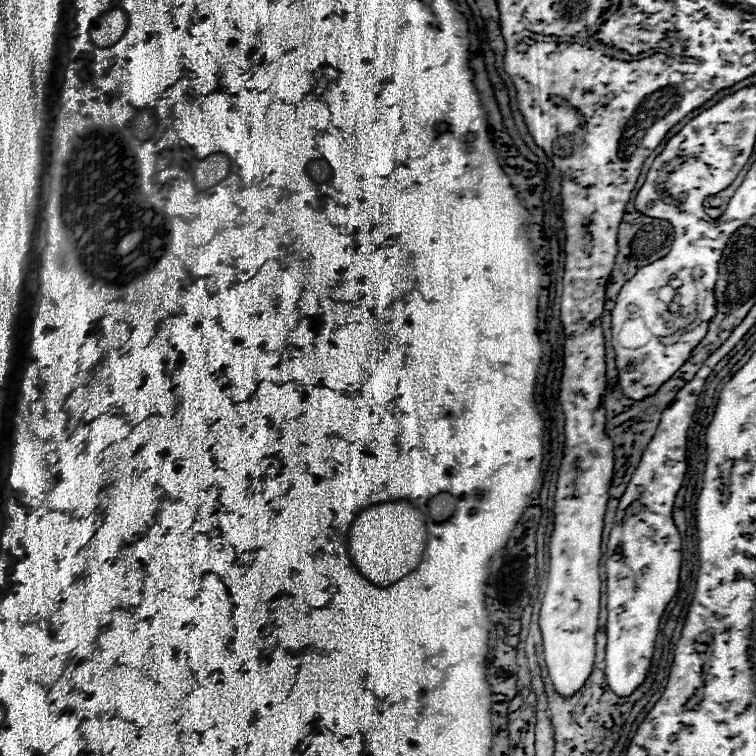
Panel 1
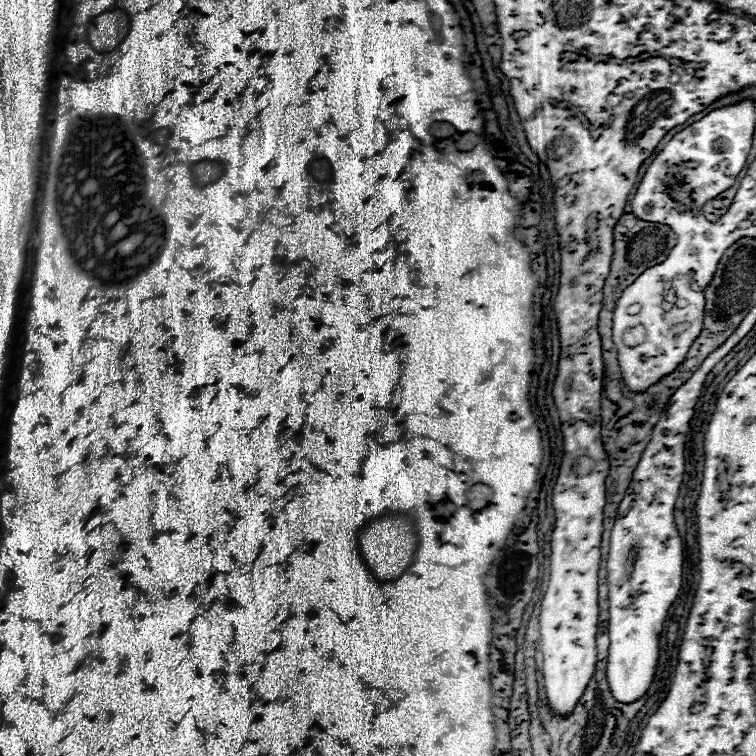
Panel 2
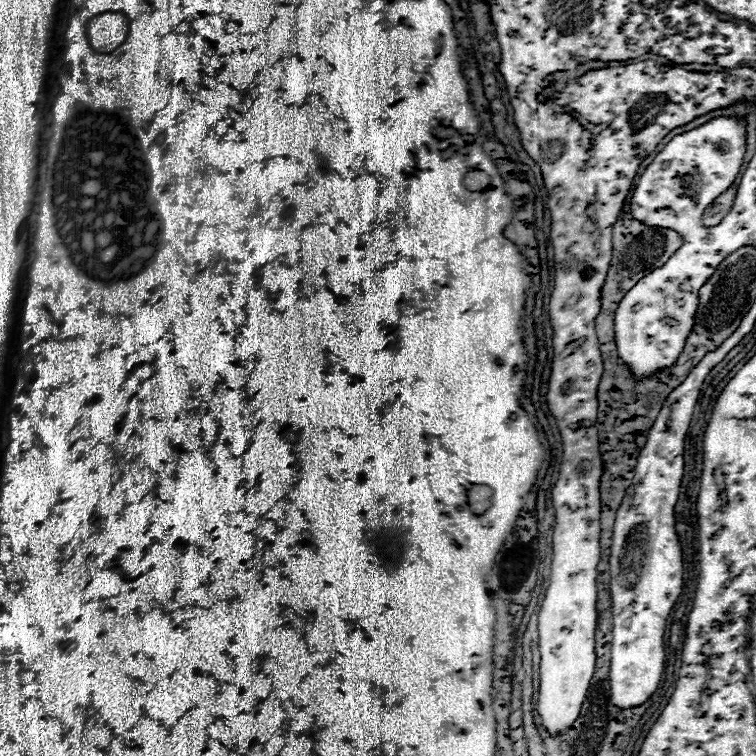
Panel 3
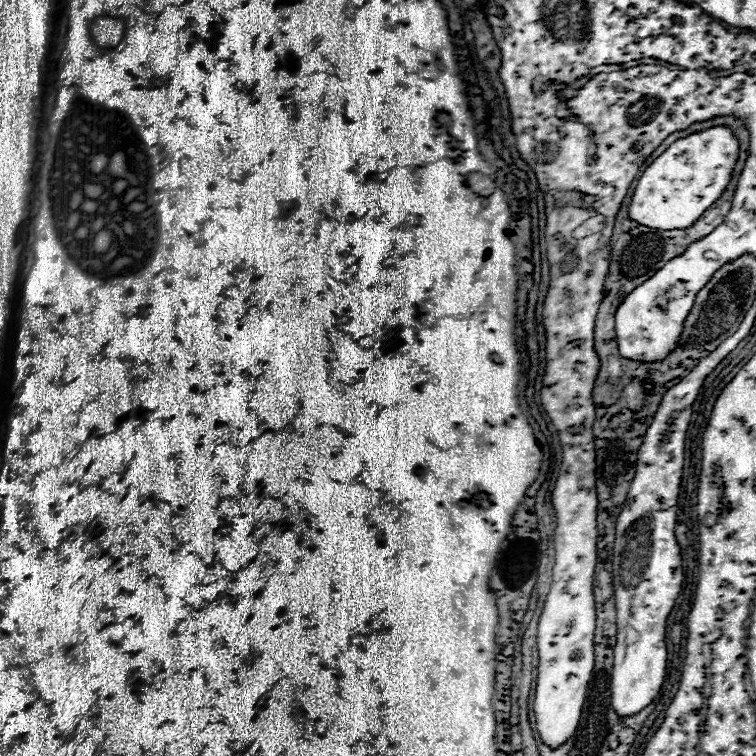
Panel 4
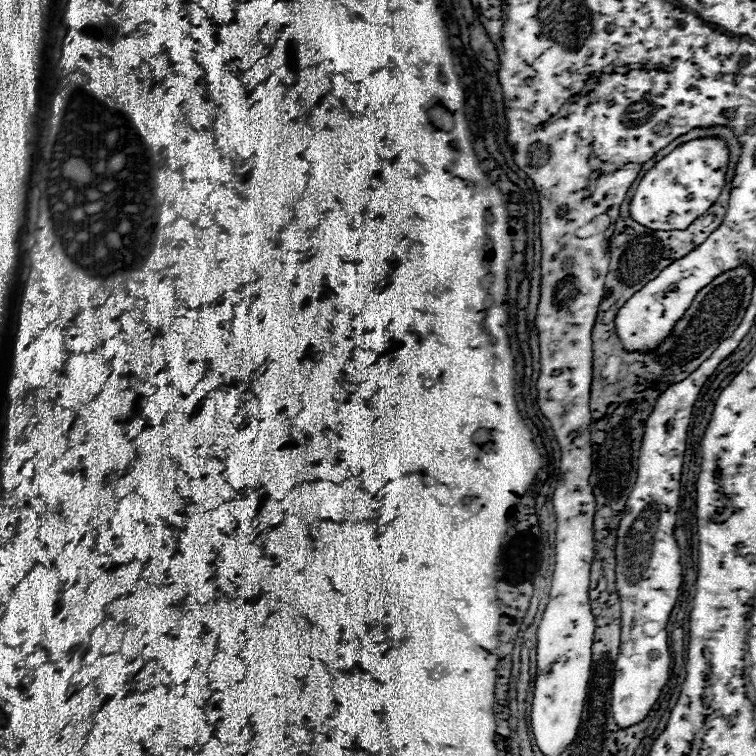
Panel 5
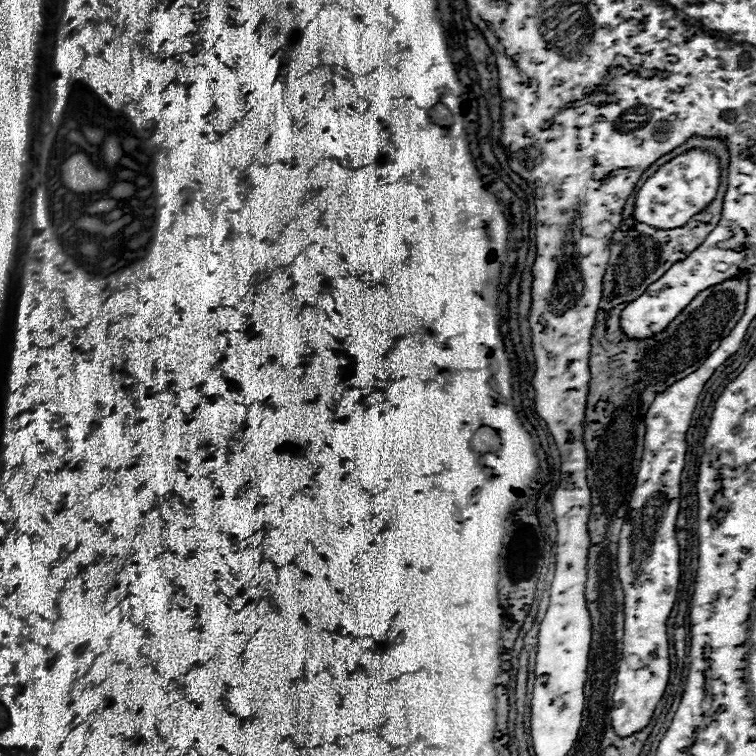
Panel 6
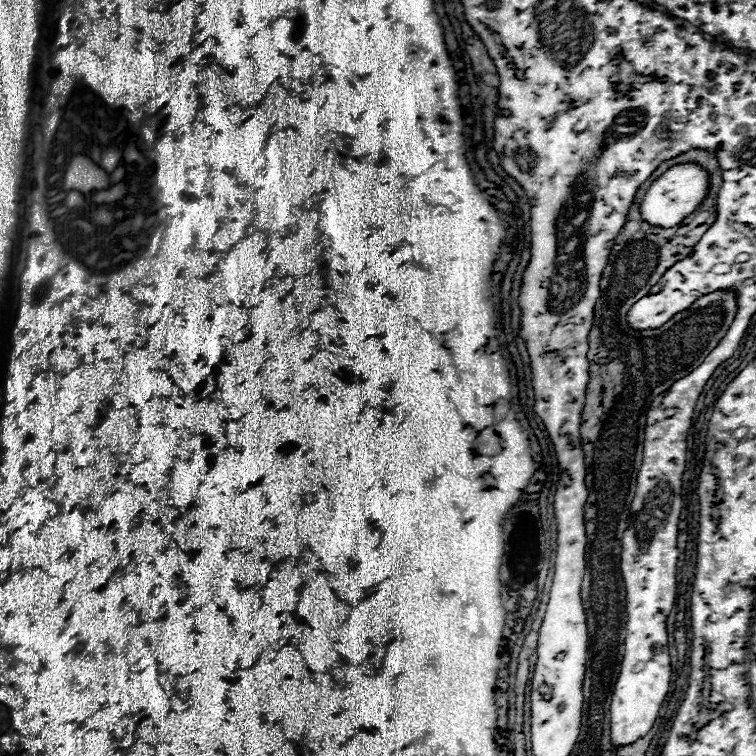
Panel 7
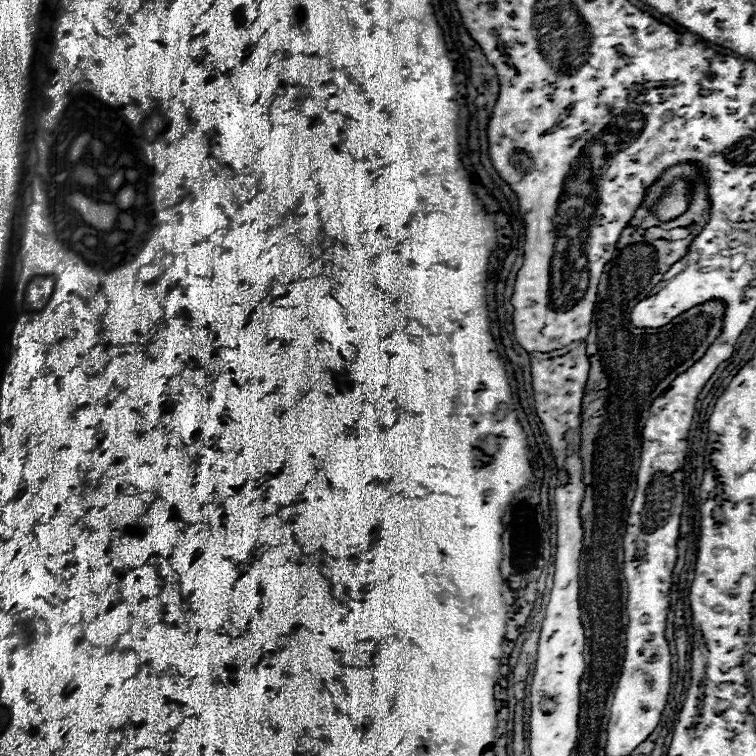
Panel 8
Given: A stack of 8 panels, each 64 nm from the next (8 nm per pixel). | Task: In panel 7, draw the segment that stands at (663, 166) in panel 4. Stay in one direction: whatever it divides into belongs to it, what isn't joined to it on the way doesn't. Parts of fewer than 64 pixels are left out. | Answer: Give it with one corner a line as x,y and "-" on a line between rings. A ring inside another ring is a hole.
670,168
647,190
640,205
641,216
654,226
671,228
692,214
706,194
706,174
700,168

